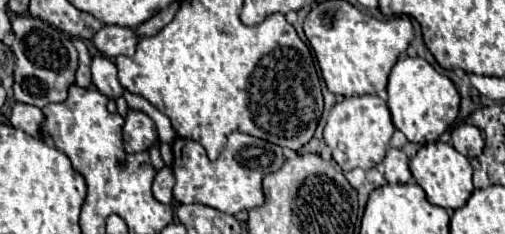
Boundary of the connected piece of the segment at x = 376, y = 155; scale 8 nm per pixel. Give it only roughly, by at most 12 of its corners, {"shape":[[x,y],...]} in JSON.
{"shape":[[378,96],[334,104],[324,128],[348,172],[384,160],[394,134]]}

